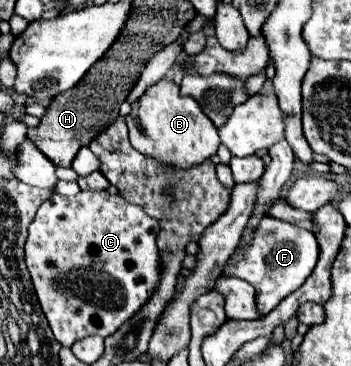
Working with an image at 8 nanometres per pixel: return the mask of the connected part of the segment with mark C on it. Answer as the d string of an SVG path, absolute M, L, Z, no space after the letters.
M80 191L76 197L64 197L54 193L52 197L48 197L36 213L36 219L30 223L28 227L28 239L26 239L26 265L38 295L38 301L42 305L42 311L50 323L50 329L56 337L56 341L62 347L70 347L72 343L76 343L78 339L84 339L88 335L100 335L100 337L108 337L112 333L116 333L120 329L120 325L124 325L134 313L140 311L142 305L146 305L146 301L152 297L152 293L158 289L160 285L160 255L156 249L156 233L160 231L160 223L152 217L148 217L148 213L144 213L144 209L124 201L120 195L110 195L108 191Z

